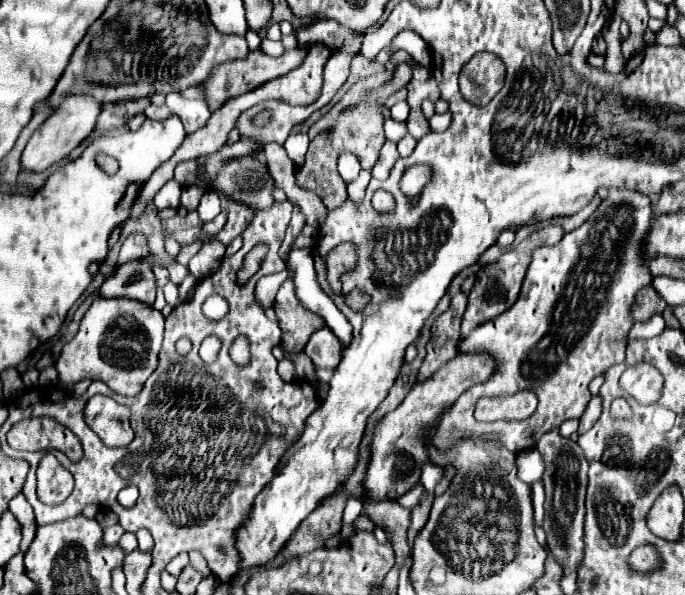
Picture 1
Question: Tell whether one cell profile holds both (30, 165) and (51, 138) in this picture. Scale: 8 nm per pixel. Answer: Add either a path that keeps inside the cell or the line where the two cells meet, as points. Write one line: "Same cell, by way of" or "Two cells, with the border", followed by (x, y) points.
Same cell, by way of (40, 150)

